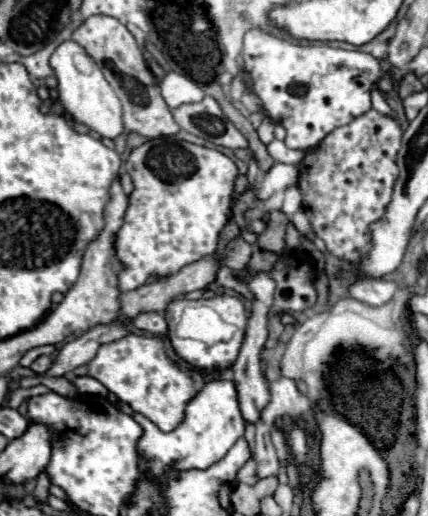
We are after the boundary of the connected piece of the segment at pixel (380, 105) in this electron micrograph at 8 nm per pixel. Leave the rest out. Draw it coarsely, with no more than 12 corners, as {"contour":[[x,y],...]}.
{"contour":[[372,90],[372,108],[390,116],[390,106],[378,90]]}

